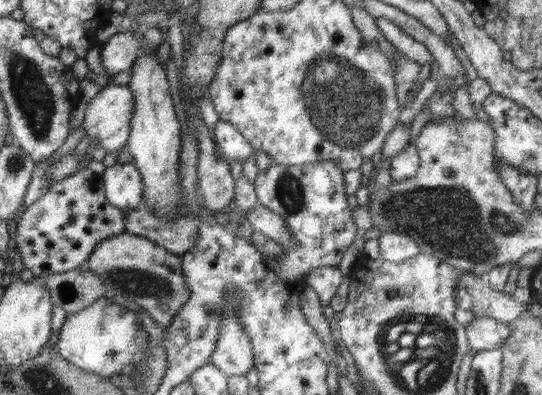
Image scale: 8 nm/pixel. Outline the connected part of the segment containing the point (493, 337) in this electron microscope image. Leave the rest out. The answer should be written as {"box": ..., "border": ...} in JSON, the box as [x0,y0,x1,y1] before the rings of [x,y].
{"box":[464,317,507,351],"border":[[[473,317],[464,324],[466,343],[469,349],[482,351],[500,348],[507,338],[506,323],[489,317]]]}

